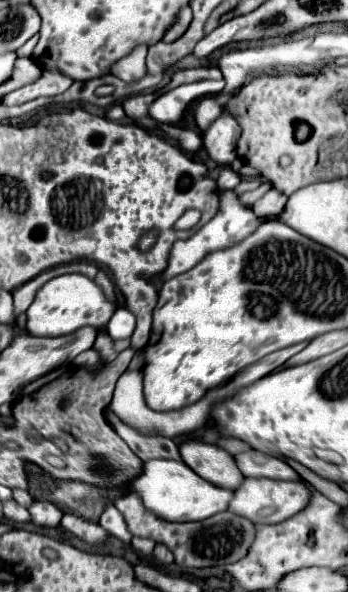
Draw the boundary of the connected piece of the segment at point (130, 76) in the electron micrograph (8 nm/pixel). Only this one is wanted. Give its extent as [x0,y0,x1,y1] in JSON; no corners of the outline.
[109,46,147,82]

